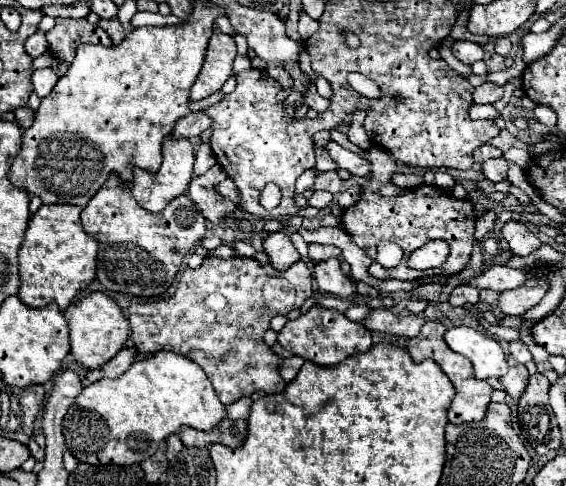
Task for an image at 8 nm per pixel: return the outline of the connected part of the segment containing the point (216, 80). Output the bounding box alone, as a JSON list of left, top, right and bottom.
[190,29,236,101]

